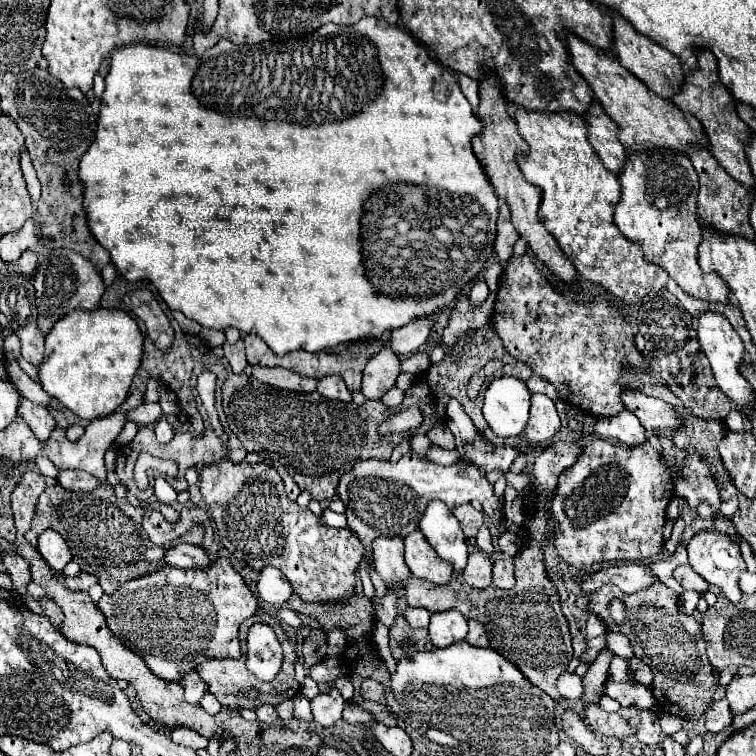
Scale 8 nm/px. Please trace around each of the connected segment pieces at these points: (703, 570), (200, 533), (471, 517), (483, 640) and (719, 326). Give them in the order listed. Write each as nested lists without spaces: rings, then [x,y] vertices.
[[[702,531],[702,533],[696,533],[688,545],[688,563],[692,565],[692,569],[704,577],[708,583],[712,585],[718,585],[722,589],[722,593],[732,601],[732,603],[738,603],[740,597],[742,597],[742,591],[740,591],[740,585],[738,585],[738,579],[740,575],[746,571],[746,563],[742,559],[742,553],[740,553],[740,545],[738,541],[730,539],[728,535],[722,535],[718,531]]]
[[[194,525],[186,535],[178,537],[176,541],[172,541],[170,547],[176,545],[176,543],[194,543],[194,545],[200,545],[202,539],[204,539],[204,527],[202,527],[202,525]]]
[[[462,505],[462,507],[458,507],[458,509],[454,511],[454,515],[456,515],[456,519],[460,521],[464,535],[466,535],[466,537],[476,537],[480,525],[484,523],[482,511],[476,511],[472,505]]]
[[[474,619],[468,621],[466,641],[468,641],[470,645],[474,645],[474,647],[488,647],[488,637],[486,637],[484,625],[482,625],[480,621],[474,621]]]
[[[702,311],[698,317],[698,329],[696,331],[698,331],[698,341],[702,345],[702,351],[710,359],[710,367],[714,371],[718,387],[736,403],[738,411],[742,413],[754,401],[754,393],[750,389],[750,383],[740,375],[740,365],[744,363],[742,339],[734,331],[734,327],[730,327],[730,321],[722,313],[716,313],[716,311]]]

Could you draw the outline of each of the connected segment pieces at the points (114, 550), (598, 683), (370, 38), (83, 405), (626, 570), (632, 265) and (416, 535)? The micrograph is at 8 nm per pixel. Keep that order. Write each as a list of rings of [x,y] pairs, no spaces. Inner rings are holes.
[[[46,479],[46,489],[38,499],[36,515],[30,531],[26,533],[26,541],[36,545],[38,535],[46,527],[58,531],[66,539],[80,569],[96,575],[102,589],[112,593],[118,585],[156,569],[160,571],[166,565],[164,555],[168,549],[150,543],[142,529],[142,517],[144,509],[132,507],[128,501],[120,501],[110,483],[96,487],[92,493],[74,493],[60,487],[56,479]]]
[[[604,647],[600,651],[600,655],[596,657],[596,661],[590,665],[588,673],[582,677],[584,683],[584,697],[580,701],[564,701],[558,703],[555,708],[556,723],[560,726],[561,716],[566,709],[574,709],[576,713],[584,713],[584,707],[590,703],[598,703],[600,695],[602,695],[602,685],[608,679],[608,667],[610,667],[610,659],[614,657],[614,653]]]
[[[364,17],[350,27],[322,25],[322,39],[338,39],[338,51],[346,51],[346,55],[338,55],[334,43],[326,47],[326,55],[314,55],[314,51],[306,47],[306,37],[292,41],[290,55],[298,71],[296,81],[302,89],[296,95],[296,105],[284,109],[278,107],[278,97],[270,91],[274,41],[238,47],[228,39],[220,39],[218,45],[206,49],[200,57],[140,43],[122,47],[124,51],[116,49],[112,53],[110,73],[106,75],[96,139],[80,161],[80,181],[84,183],[84,209],[90,217],[90,231],[96,241],[110,251],[112,263],[122,277],[152,283],[170,309],[182,311],[202,327],[220,331],[236,327],[242,335],[254,333],[262,337],[276,355],[286,355],[296,349],[320,351],[348,341],[374,339],[414,319],[438,315],[476,281],[494,255],[498,197],[472,151],[472,133],[480,133],[482,123],[472,113],[456,77],[438,65],[422,43],[378,17]]]
[[[118,309],[74,311],[58,319],[46,335],[46,351],[38,379],[42,389],[82,419],[114,413],[128,397],[128,389],[142,357],[142,333],[136,321]]]
[[[630,563],[630,565],[612,565],[606,567],[592,577],[580,577],[580,587],[584,593],[596,591],[604,583],[614,583],[624,593],[636,593],[640,589],[652,587],[656,575],[644,563]]]
[[[518,107],[514,117],[520,135],[530,145],[528,153],[518,155],[520,171],[542,191],[540,221],[554,235],[576,271],[626,305],[638,303],[650,291],[664,289],[666,271],[646,261],[642,247],[626,239],[614,225],[612,213],[620,199],[620,183],[586,141],[586,123],[572,111],[538,113],[524,107]]]
[[[412,531],[406,539],[406,565],[410,567],[412,575],[436,585],[450,583],[452,567],[444,559],[438,559],[438,553],[420,531]]]

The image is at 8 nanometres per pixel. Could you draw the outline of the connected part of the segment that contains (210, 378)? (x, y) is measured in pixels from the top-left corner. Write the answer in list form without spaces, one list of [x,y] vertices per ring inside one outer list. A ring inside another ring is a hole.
[[[202,371],[202,373],[198,375],[198,385],[196,385],[196,389],[198,389],[198,395],[200,395],[204,407],[206,407],[206,413],[208,413],[214,431],[216,431],[218,437],[220,437],[226,445],[228,443],[228,435],[224,432],[215,408],[216,375],[214,375],[212,371]]]

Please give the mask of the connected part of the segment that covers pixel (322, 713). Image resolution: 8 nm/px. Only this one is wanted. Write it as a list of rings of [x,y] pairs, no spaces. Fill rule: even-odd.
[[[330,689],[326,693],[320,693],[310,703],[312,703],[314,721],[320,723],[322,727],[330,727],[330,725],[334,725],[342,717],[344,699],[342,699],[338,689]]]

